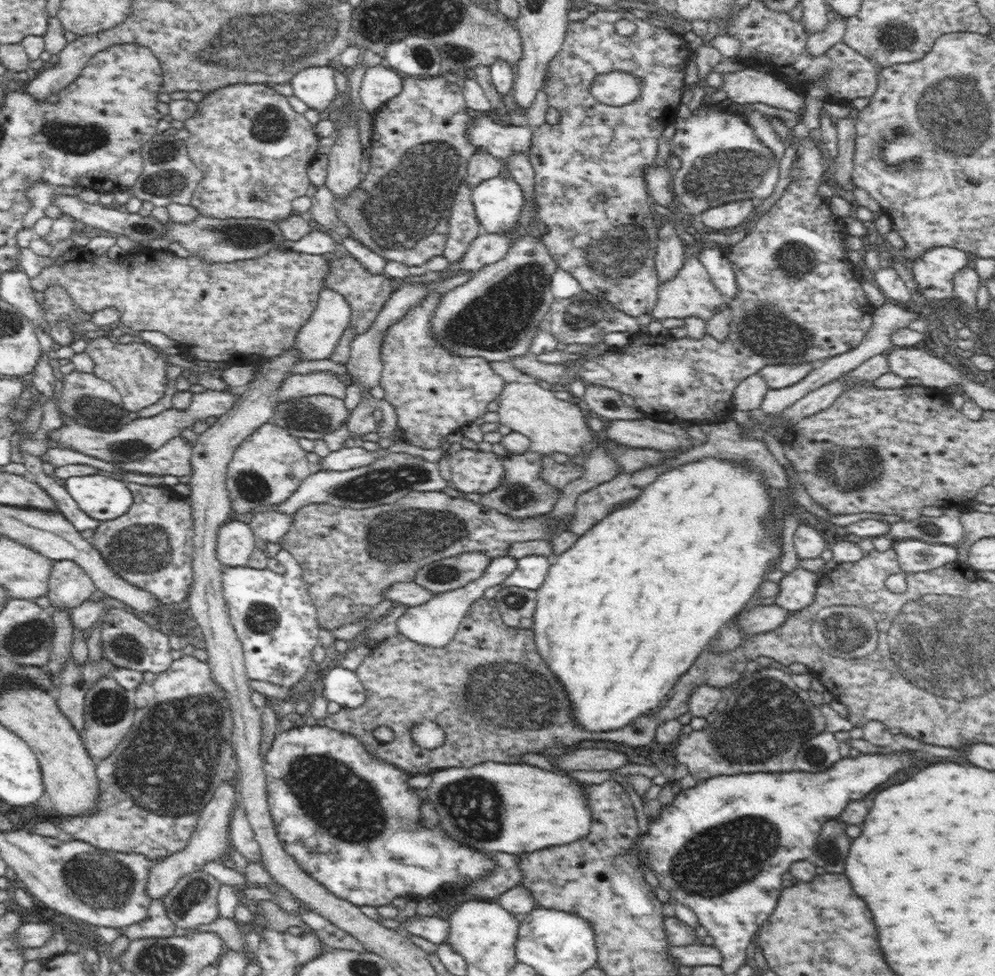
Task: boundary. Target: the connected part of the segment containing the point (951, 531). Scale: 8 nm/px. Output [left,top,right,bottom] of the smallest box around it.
[892,506,965,544]

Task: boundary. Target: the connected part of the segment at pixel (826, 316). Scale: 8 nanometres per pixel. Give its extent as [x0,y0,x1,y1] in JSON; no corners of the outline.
[511,136,875,422]

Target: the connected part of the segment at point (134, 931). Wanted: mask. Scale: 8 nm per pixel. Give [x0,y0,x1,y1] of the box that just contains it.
[123,899,178,938]

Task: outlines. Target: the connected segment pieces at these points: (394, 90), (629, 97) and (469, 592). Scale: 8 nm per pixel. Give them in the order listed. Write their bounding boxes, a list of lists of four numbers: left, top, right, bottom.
[[360,64,402,114],[590,70,642,108],[397,555,517,648]]

